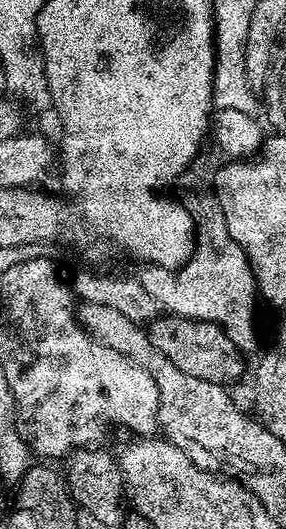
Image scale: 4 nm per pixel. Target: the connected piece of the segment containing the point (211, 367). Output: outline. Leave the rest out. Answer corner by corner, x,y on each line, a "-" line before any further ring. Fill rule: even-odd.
161,314
155,319
151,328
149,327
150,341
153,347
162,357
165,357
180,371
196,379
207,380
209,383
219,383
224,386
231,386
245,372
245,360
236,344
234,338
224,327
218,326
211,321
199,321
194,318
181,317
178,314

